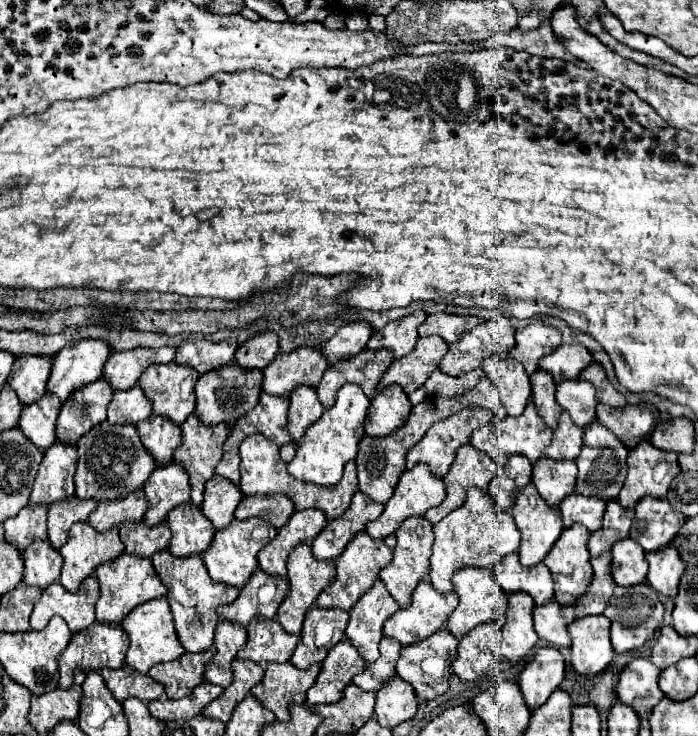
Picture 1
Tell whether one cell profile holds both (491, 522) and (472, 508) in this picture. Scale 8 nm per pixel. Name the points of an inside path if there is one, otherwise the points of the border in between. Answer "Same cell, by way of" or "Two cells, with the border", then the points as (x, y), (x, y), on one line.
Same cell, by way of (488, 513)

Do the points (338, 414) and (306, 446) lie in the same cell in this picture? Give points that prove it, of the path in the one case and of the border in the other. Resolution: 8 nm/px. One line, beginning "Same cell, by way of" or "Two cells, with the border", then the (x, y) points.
Same cell, by way of (344, 430), (342, 440), (324, 457), (308, 450)

